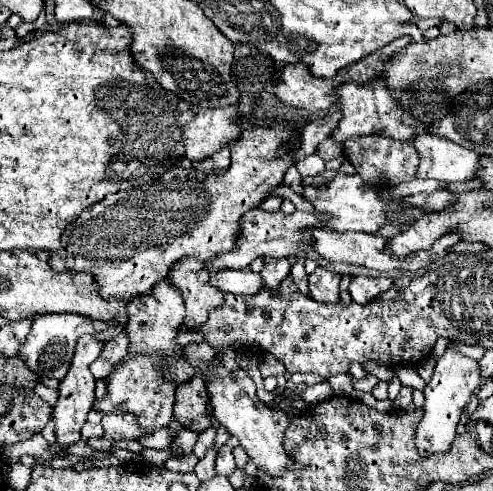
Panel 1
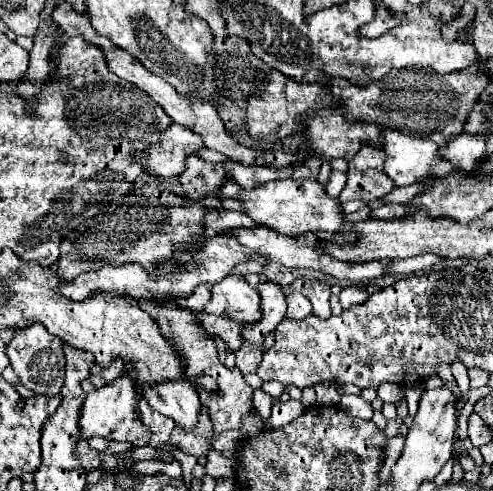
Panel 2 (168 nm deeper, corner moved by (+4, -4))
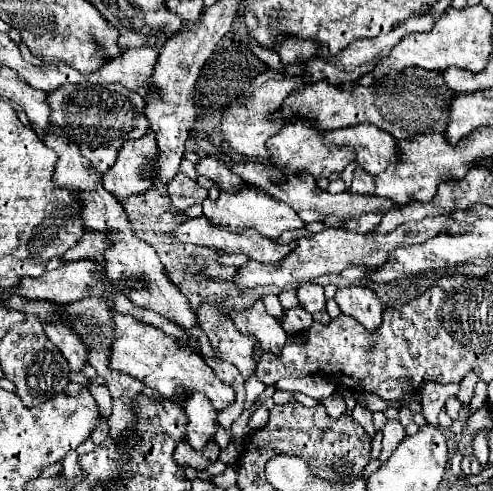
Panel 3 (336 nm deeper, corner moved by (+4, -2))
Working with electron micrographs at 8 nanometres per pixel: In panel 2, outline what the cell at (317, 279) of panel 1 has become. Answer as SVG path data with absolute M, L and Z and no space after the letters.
M317 279L305 281L301 293L313 303L313 315L315 315L315 317L319 317L319 319L331 317L331 307L329 307L331 291L329 291L329 285L327 285L327 283L317 281Z

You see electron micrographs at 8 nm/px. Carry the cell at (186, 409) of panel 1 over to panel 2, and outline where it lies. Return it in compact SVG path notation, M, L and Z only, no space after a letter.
M201 407L199 423L191 433L183 431L181 427L175 427L171 431L171 443L177 445L183 453L193 455L193 457L205 457L209 453L211 437L213 437L213 425L205 407Z

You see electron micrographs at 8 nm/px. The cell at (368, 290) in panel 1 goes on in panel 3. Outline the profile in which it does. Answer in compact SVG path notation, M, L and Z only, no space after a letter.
M345 287L335 293L335 301L345 315L355 317L365 329L377 329L383 313L379 295L367 287Z

